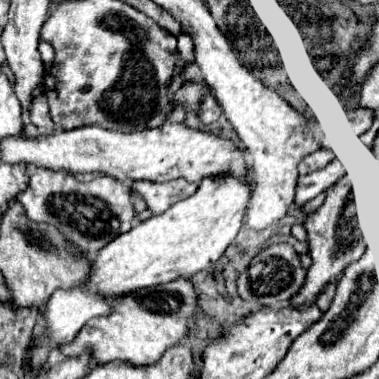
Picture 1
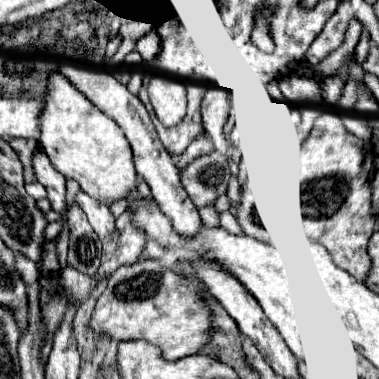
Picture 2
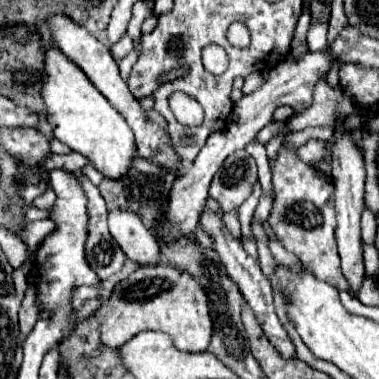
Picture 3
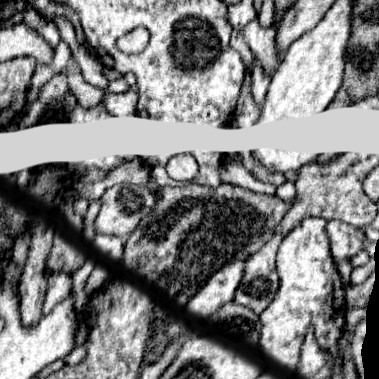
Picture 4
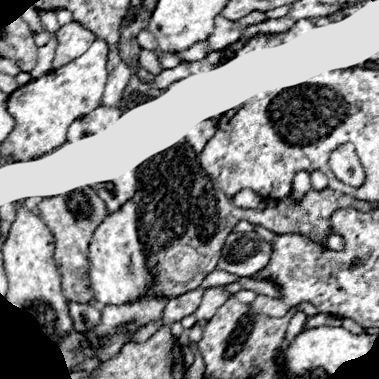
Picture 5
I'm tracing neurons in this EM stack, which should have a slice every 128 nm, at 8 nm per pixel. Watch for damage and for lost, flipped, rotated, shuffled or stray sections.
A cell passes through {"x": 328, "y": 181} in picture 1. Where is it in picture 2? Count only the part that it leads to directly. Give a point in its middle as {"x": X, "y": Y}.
{"x": 85, "y": 150}

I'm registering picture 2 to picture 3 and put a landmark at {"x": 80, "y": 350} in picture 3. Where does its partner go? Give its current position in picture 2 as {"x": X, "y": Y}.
{"x": 69, "y": 345}

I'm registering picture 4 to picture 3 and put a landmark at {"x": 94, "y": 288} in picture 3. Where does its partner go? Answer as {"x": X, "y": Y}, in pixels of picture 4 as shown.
{"x": 271, "y": 324}

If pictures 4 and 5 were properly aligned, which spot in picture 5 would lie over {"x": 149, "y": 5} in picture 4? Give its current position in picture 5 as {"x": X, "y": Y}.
{"x": 363, "y": 123}

